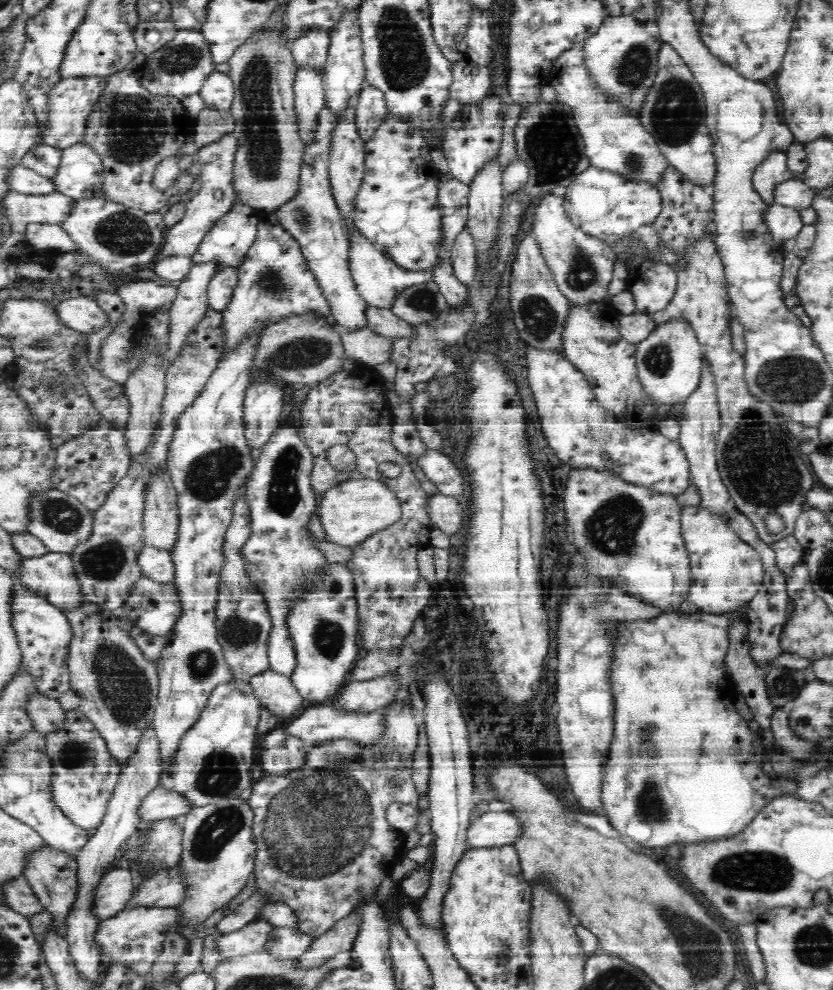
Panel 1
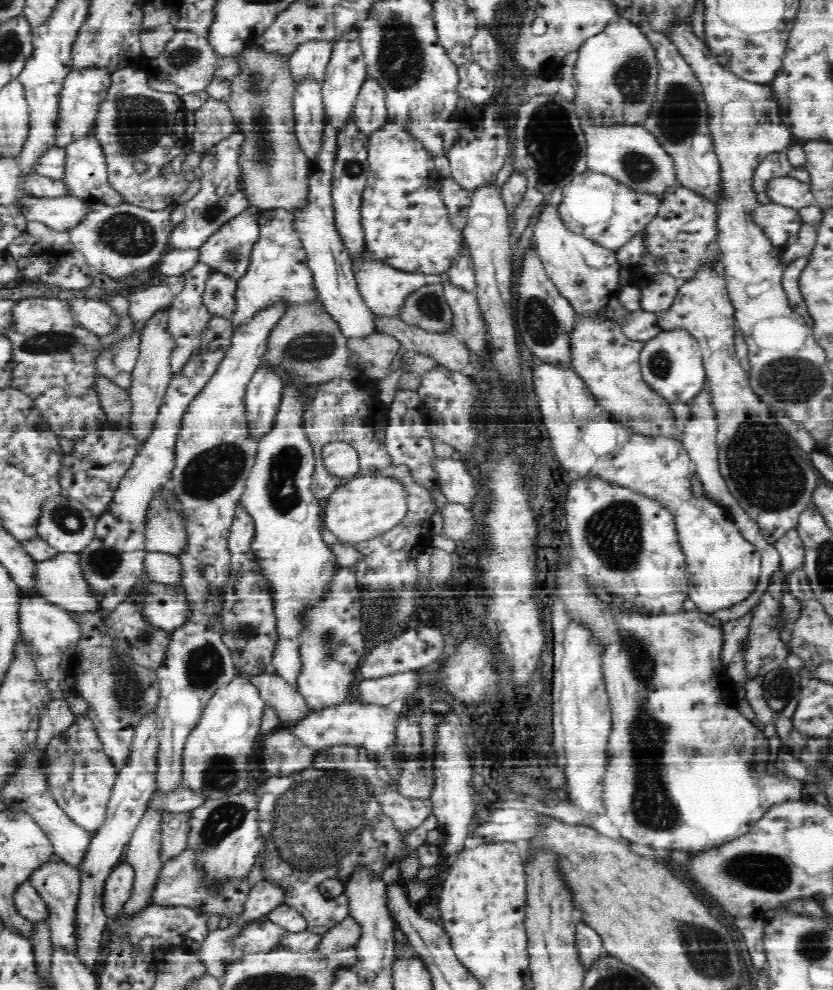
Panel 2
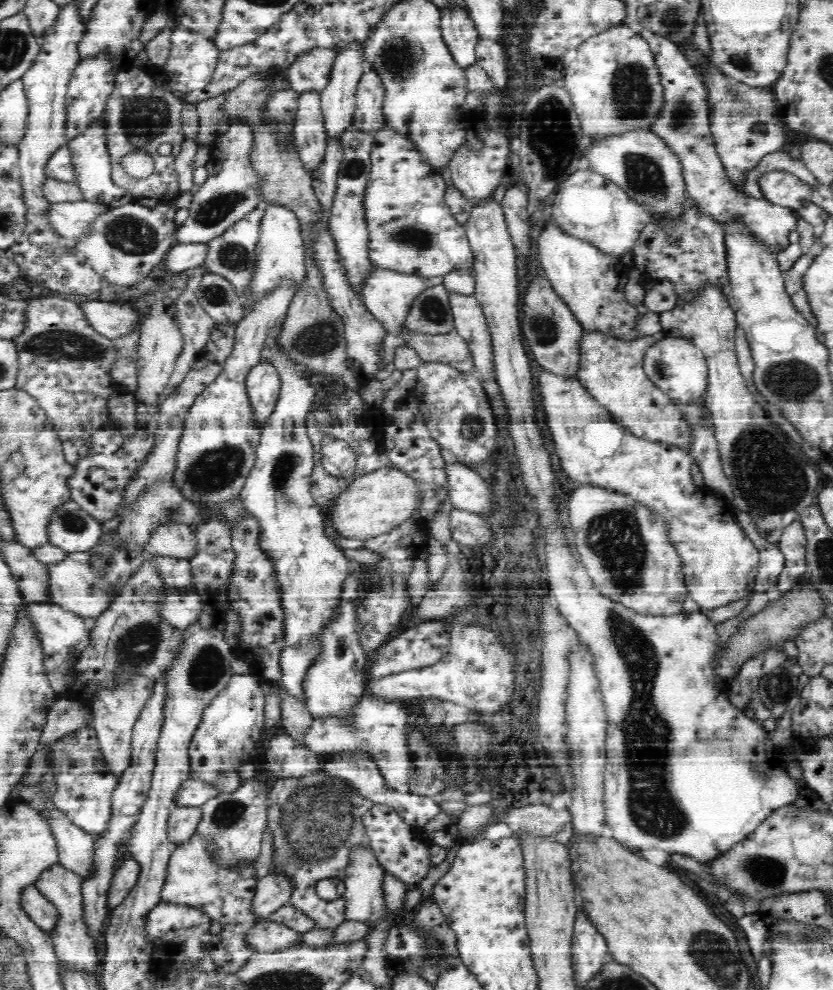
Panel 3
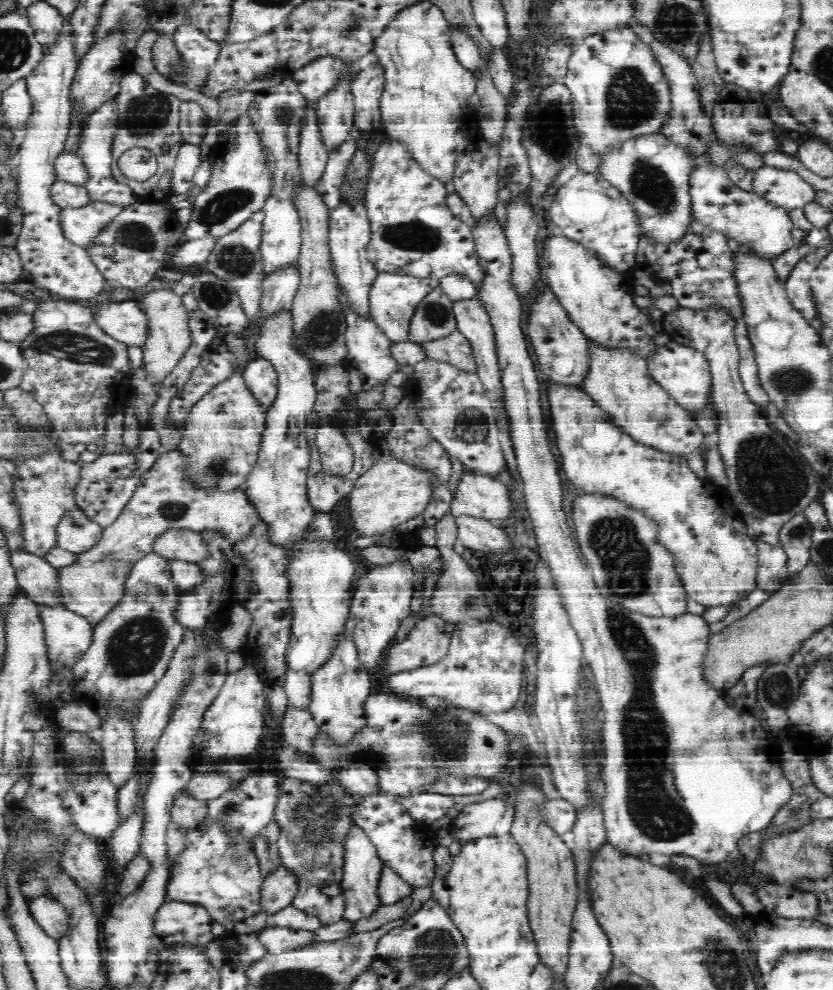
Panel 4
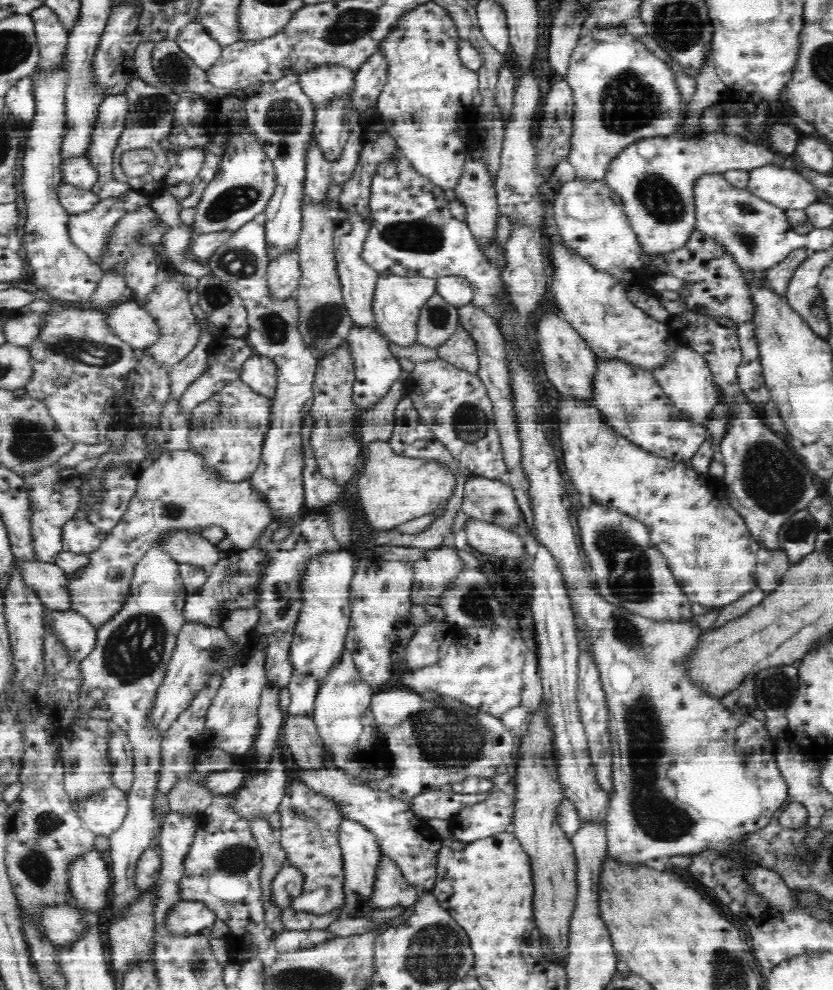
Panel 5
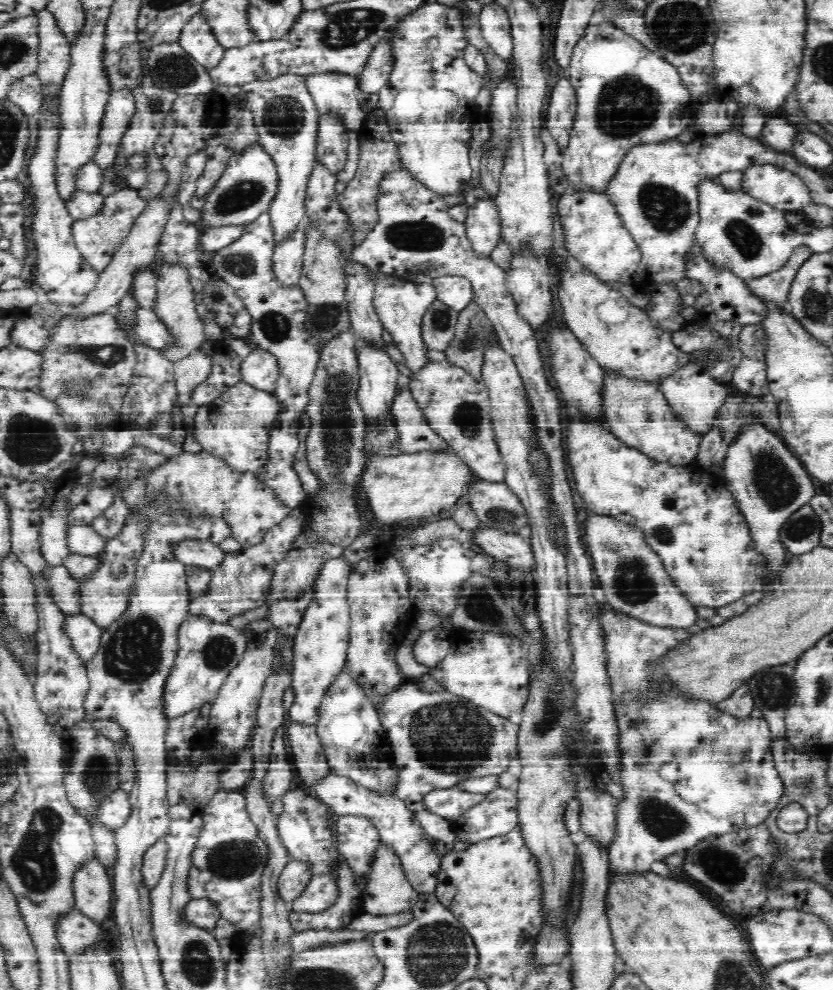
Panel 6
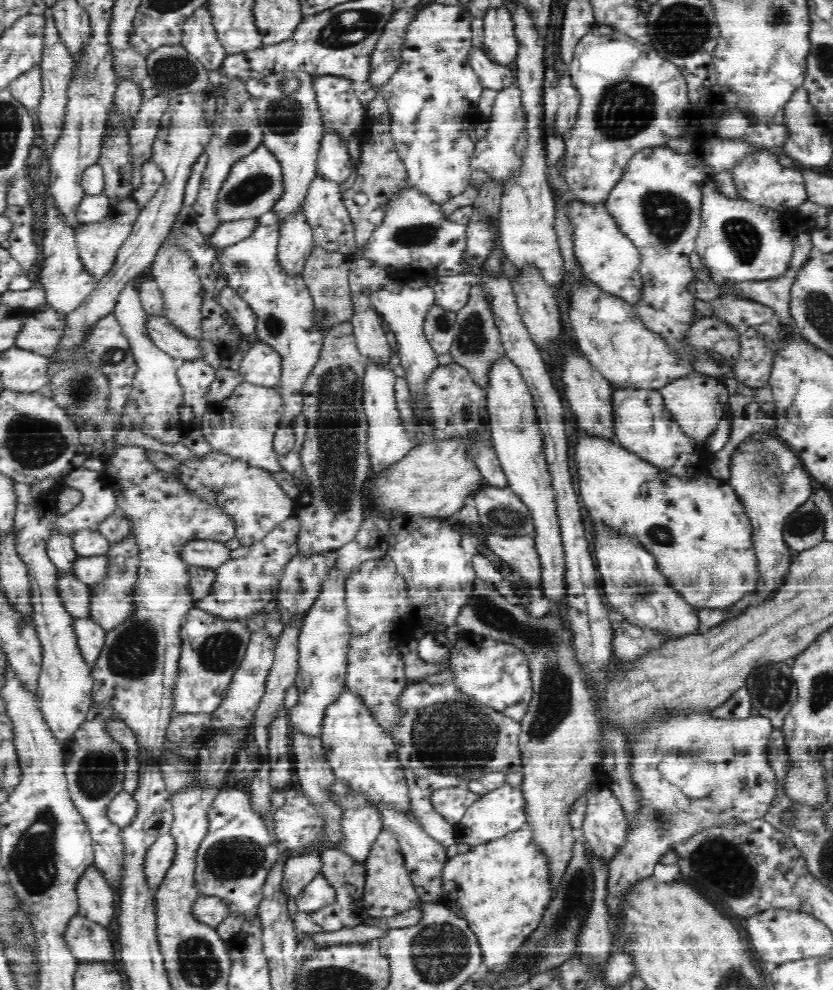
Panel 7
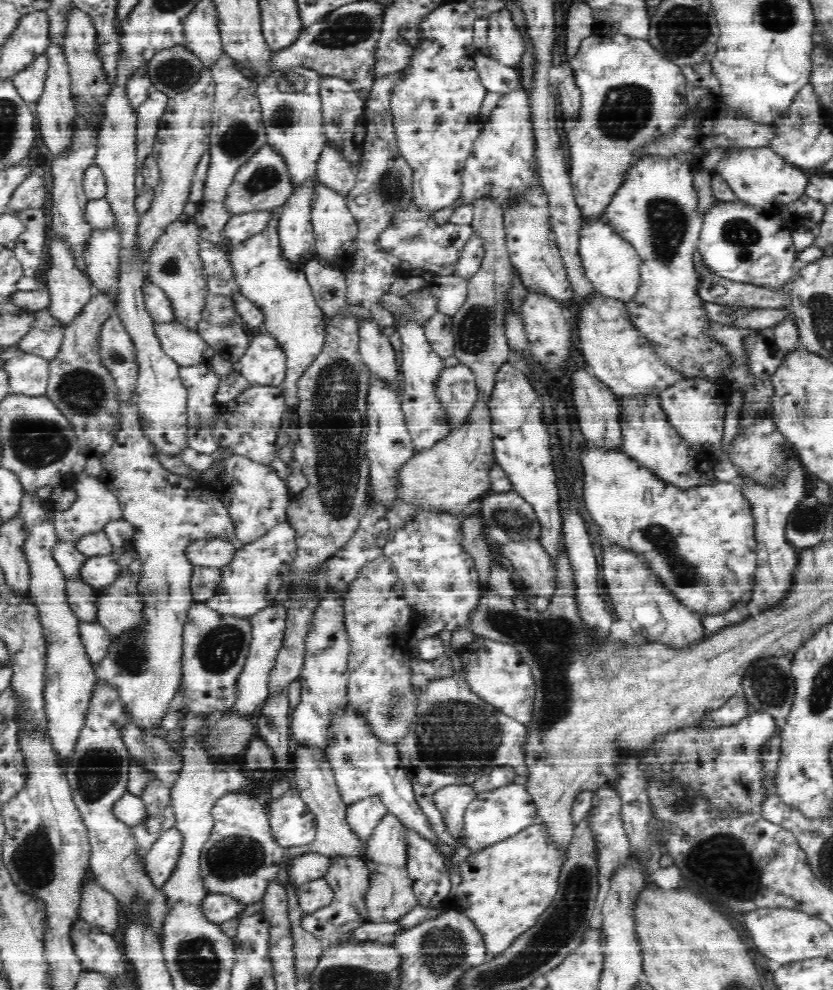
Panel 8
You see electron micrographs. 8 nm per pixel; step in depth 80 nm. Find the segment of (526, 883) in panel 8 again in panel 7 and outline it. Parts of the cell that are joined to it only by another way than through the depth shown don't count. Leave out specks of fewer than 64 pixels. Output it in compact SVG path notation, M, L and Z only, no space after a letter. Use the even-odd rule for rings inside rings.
M527 824L516 833L510 833L487 845L476 846L465 853L449 858L443 868L444 894L438 902L454 910L470 922L472 930L479 938L484 964L488 969L502 971L516 949L526 937L540 924L544 912L552 902L552 872L550 860L542 852L538 841L532 839L532 826Z

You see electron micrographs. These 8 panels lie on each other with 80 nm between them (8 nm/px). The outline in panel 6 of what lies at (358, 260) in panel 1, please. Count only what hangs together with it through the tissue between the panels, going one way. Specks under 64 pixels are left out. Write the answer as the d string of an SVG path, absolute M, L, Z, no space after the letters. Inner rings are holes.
M381 273L376 280L373 294L373 305L382 321L382 326L390 332L394 345L404 355L404 364L416 376L430 364L426 356L428 346L422 337L422 320L428 308L437 301L437 292L430 281L404 281L401 278Z

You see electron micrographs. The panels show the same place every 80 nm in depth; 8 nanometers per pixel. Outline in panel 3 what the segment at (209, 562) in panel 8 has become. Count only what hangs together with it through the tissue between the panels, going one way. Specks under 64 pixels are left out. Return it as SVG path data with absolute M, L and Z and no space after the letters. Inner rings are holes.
M170 524L160 526L152 534L146 553L153 557L171 557L190 561L199 552L199 544L191 526Z

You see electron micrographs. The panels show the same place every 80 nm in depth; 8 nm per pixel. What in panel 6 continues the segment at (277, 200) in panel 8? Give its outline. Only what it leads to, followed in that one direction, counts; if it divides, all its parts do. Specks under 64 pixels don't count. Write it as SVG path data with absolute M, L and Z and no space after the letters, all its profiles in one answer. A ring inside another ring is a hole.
M254 144L250 149L236 154L230 158L228 168L224 170L222 178L216 184L216 188L212 190L208 203L206 204L202 219L208 225L208 228L227 225L227 224L250 224L258 219L262 214L269 213L272 202L278 195L278 170L272 155L268 154L259 144Z

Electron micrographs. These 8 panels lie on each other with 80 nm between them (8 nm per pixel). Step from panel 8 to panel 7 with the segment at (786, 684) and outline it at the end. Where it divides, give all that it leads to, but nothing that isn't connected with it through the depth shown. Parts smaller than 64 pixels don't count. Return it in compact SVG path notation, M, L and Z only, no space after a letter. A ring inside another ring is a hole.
M770 661L750 672L744 687L759 714L771 718L775 729L783 727L783 720L797 699L796 682L791 674L791 662Z

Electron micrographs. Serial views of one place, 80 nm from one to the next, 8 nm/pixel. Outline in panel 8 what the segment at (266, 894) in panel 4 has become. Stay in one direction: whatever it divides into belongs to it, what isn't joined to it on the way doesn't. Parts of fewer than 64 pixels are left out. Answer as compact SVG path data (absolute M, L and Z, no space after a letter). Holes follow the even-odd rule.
M312 852L295 857L289 869L289 883L298 888L306 882L323 878L330 870L330 866L332 866L330 857L320 853Z

